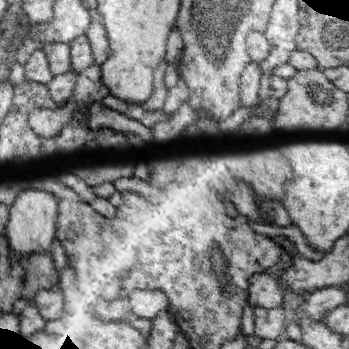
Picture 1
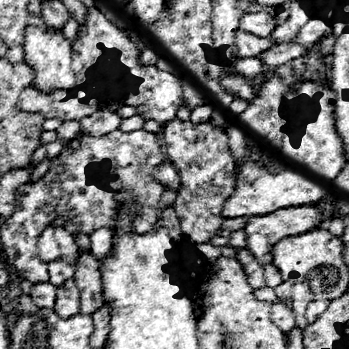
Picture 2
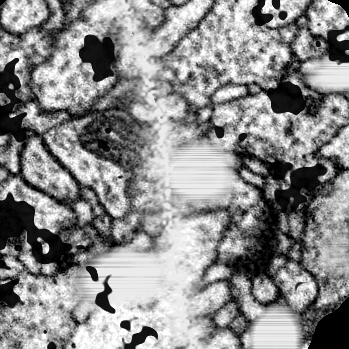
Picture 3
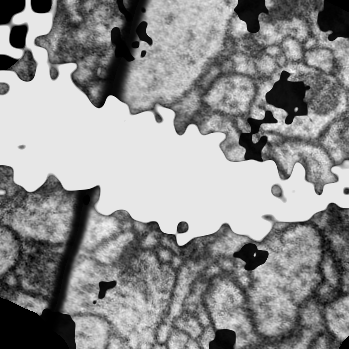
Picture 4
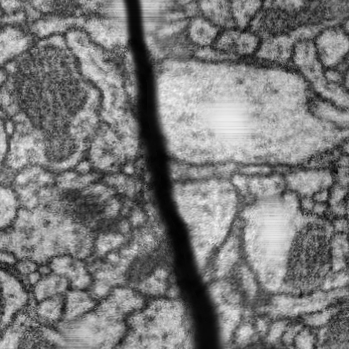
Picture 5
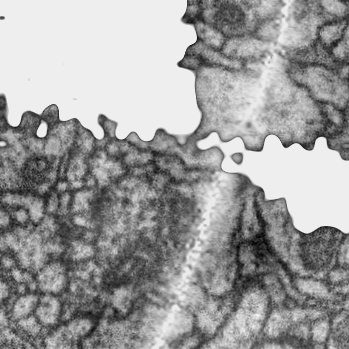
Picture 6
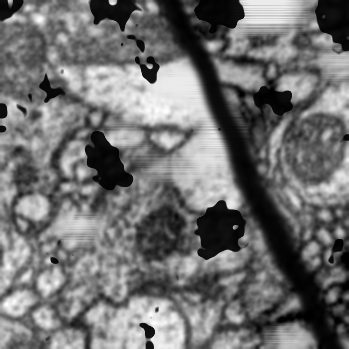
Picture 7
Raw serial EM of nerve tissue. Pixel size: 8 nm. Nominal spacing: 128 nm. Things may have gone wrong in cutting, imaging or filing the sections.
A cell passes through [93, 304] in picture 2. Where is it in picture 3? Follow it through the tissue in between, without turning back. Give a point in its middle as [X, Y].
[204, 302]

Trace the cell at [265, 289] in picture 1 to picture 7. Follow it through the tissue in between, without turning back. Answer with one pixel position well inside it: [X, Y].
[15, 305]

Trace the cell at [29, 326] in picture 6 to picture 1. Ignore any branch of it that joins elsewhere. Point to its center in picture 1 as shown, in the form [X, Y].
[270, 323]

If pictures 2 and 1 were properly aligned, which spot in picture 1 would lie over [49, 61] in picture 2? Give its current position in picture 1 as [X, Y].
[28, 242]

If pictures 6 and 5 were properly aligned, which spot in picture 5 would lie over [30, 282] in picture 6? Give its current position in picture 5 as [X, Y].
[47, 268]

